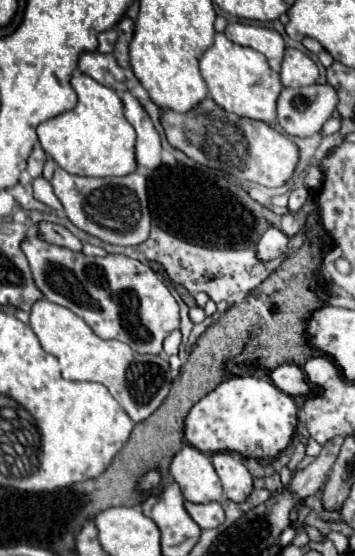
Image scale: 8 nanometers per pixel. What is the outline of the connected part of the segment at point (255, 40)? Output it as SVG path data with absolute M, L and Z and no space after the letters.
M230 22L224 30L226 38L230 38L232 42L240 44L240 46L248 46L258 50L260 54L264 54L270 62L272 70L280 70L282 64L282 56L284 56L284 38L266 26L254 26L254 24L246 24L246 22Z

